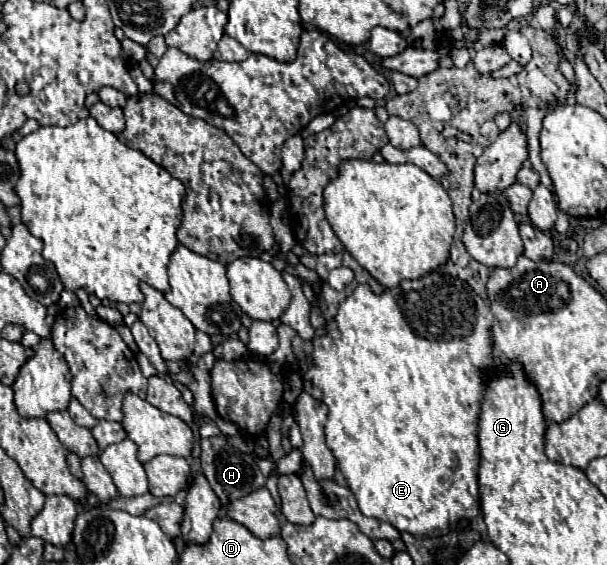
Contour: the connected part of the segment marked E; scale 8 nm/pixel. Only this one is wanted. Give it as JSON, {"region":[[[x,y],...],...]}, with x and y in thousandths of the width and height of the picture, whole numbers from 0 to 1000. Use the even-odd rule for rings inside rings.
{"region":[[[708,481],[692,496],[666,496],[659,506],[633,513],[629,520],[616,520],[606,503],[586,506],[586,513],[557,542],[554,559],[547,570],[537,573],[534,595],[517,595],[517,623],[514,623],[514,651],[507,655],[511,673],[521,687],[534,697],[534,715],[540,719],[540,743],[537,743],[537,786],[554,807],[557,828],[563,832],[573,864],[586,878],[586,888],[593,896],[593,906],[600,913],[623,917],[629,924],[646,927],[659,942],[675,942],[682,949],[712,949],[712,945],[735,945],[751,927],[768,917],[778,920],[787,910],[787,779],[784,779],[784,758],[787,758],[787,733],[791,733],[791,708],[797,697],[797,680],[802,671],[801,658],[812,650],[807,634],[811,605],[807,598],[807,577],[811,577],[811,552],[797,538],[797,531],[758,492],[748,492],[741,485],[722,485]]]}

